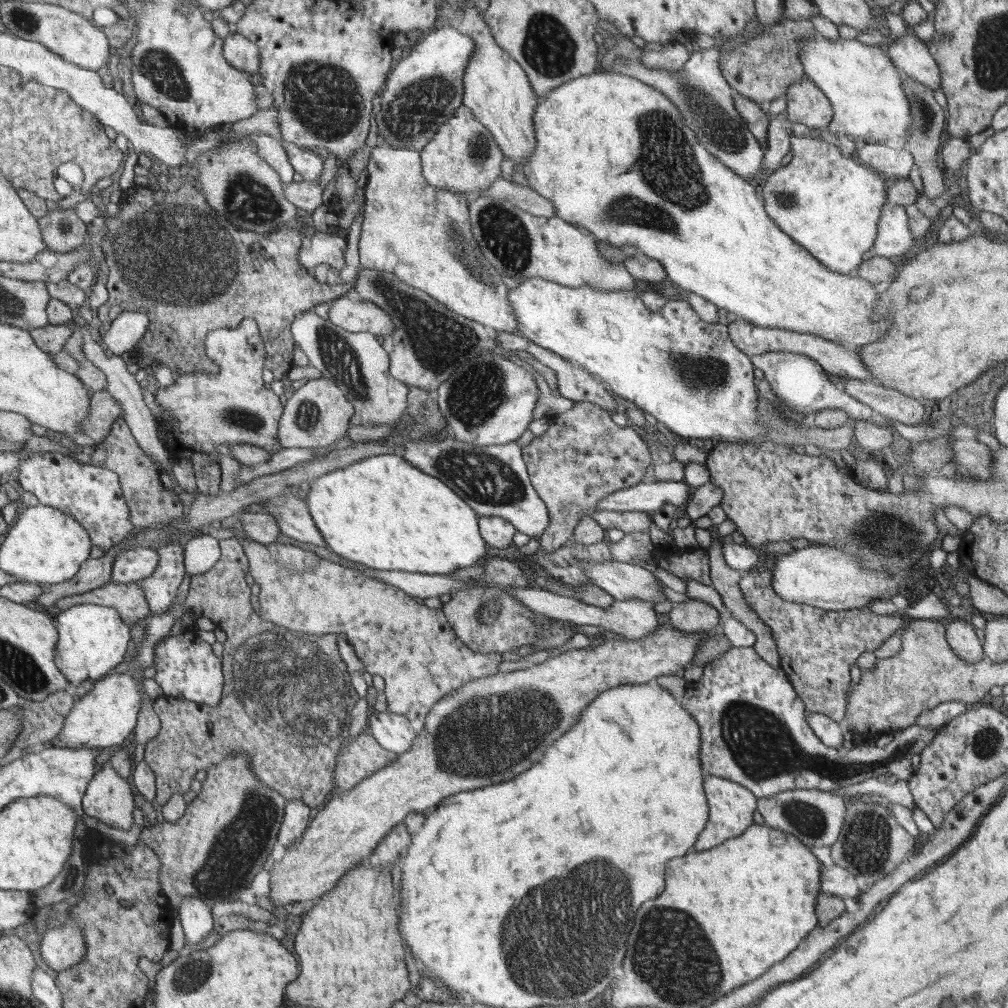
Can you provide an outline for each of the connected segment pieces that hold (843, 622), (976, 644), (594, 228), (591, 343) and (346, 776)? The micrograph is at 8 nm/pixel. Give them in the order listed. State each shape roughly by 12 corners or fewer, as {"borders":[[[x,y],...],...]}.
{"borders":[[[765,565],[740,589],[808,713],[840,722],[850,668],[908,623],[788,602]],[[950,622],[945,637],[956,656],[980,662],[982,640],[972,623]],[[594,72],[516,166],[685,292],[855,352],[874,283],[808,254],[659,89]],[[538,277],[517,331],[686,438],[758,443],[750,358],[686,299]],[[368,732],[345,745],[334,770],[343,791],[386,768],[399,753]]]}

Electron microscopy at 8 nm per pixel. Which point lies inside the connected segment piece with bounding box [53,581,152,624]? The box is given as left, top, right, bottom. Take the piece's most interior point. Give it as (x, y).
(128, 599)

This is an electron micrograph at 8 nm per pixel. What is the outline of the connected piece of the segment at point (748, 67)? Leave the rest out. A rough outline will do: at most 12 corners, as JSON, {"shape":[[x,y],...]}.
{"shape":[[810,18],[784,19],[719,58],[724,78],[760,105],[806,78],[798,39]]}

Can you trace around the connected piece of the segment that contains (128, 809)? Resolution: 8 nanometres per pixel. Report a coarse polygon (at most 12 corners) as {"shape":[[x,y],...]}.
{"shape":[[110,762],[83,795],[83,811],[132,828],[134,786]]}

